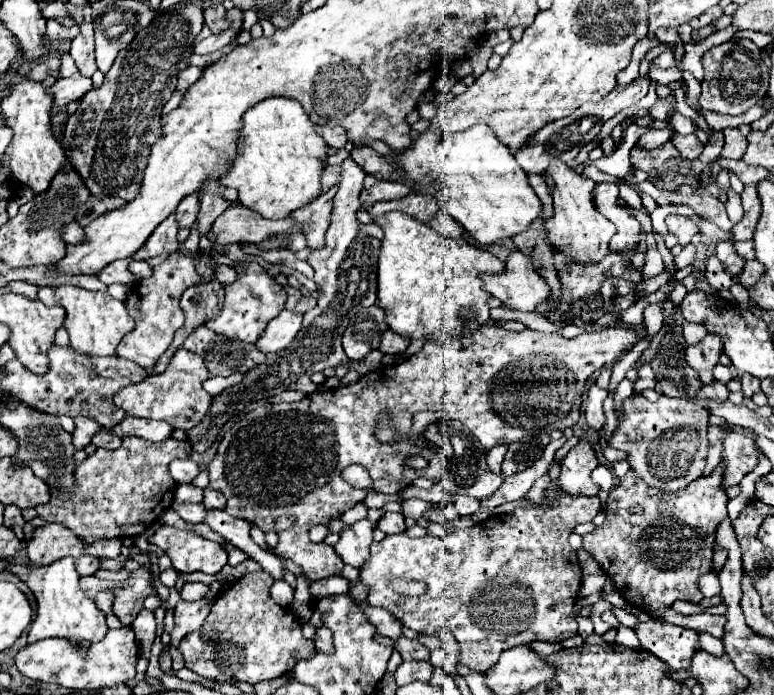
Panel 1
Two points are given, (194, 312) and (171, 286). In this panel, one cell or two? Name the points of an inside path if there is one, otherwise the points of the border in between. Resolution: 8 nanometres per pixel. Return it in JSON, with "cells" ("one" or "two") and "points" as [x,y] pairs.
{"cells":"two","points":[[151,373],[161,355],[171,346],[175,333],[184,325],[184,313],[180,306],[183,291],[187,287],[200,283]]}

